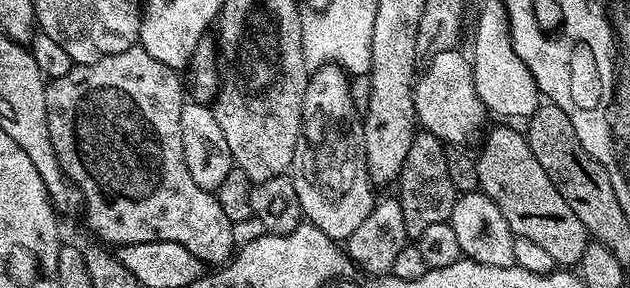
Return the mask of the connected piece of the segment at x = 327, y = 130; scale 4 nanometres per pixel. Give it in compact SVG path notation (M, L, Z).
M328 65L311 72L308 88L304 94L302 105L302 125L298 145L294 149L294 161L290 174L294 181L294 189L298 193L298 201L302 201L302 213L307 222L312 223L326 237L337 241L347 241L350 233L362 225L362 220L370 213L370 209L378 202L372 196L374 184L368 175L364 160L364 124L362 116L354 109L354 101L350 101L349 76L344 76L345 68L340 65Z

